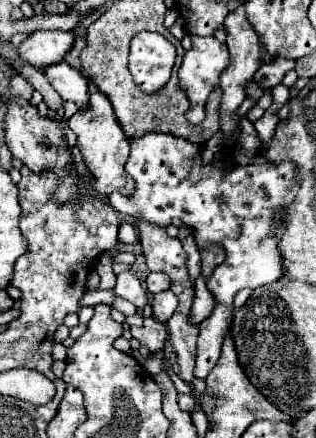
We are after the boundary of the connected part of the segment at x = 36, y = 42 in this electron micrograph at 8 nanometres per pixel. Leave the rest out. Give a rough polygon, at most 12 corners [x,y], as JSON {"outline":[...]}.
{"outline":[[35,31],[17,49],[33,67],[63,61],[73,33]]}

